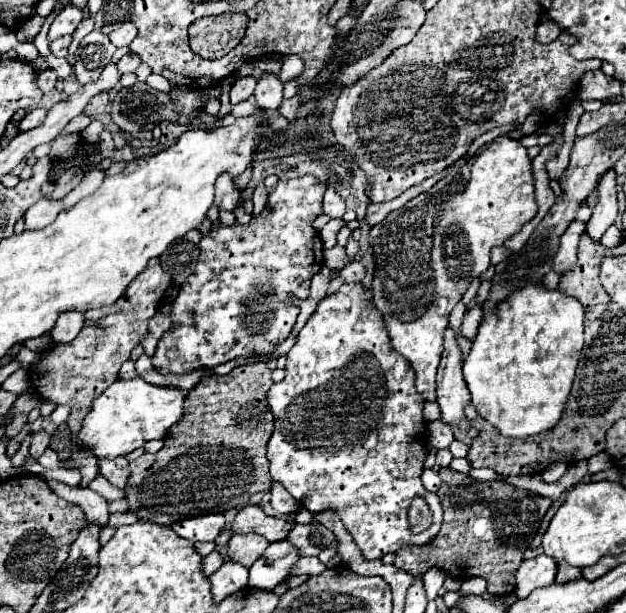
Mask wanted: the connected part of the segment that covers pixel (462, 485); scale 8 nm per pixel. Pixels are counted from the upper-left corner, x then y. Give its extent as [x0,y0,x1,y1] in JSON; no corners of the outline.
[393,466,551,596]

